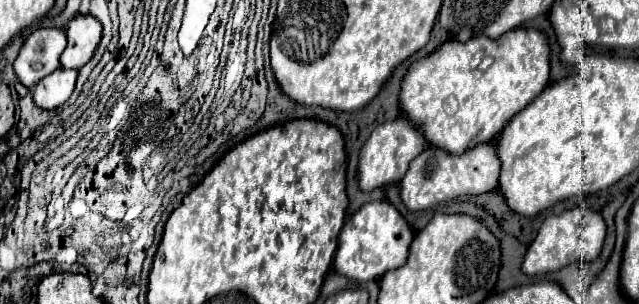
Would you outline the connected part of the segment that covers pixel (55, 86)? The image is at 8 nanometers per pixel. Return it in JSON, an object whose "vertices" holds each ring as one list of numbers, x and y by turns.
{"vertices":[[64,68,54,70,32,88,34,104,42,110,54,110,62,106,74,92,76,76,78,70,64,70]]}

